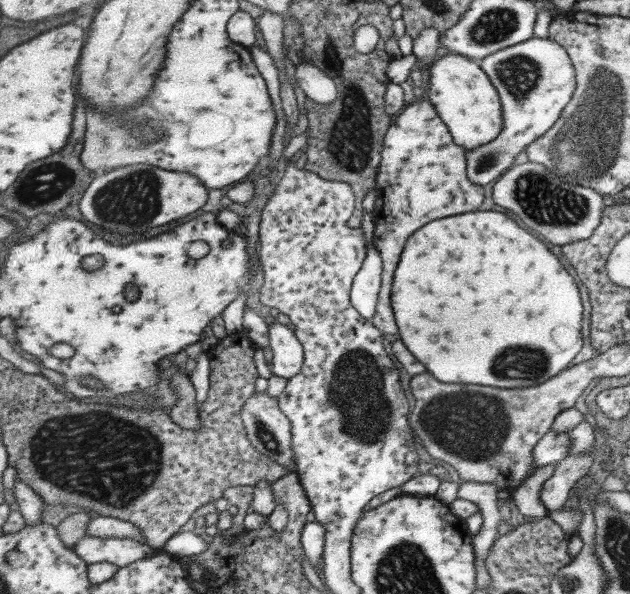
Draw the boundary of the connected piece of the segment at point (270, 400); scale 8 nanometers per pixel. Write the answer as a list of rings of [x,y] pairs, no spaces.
[[[256,392],[247,401],[241,411],[242,421],[245,421],[249,440],[260,453],[278,461],[282,467],[288,469],[288,473],[297,471],[297,455],[293,450],[293,425],[290,418],[281,410],[279,398],[271,396],[270,392]]]

